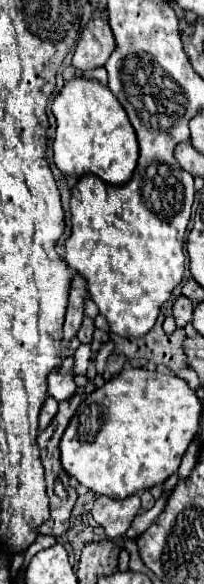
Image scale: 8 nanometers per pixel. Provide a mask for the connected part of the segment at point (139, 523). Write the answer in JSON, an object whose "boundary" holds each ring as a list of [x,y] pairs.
{"boundary":[[[164,493],[158,501],[156,501],[156,505],[152,507],[152,509],[148,509],[148,511],[144,511],[142,515],[138,515],[134,521],[132,521],[132,525],[130,525],[130,529],[126,531],[126,537],[128,539],[136,539],[140,533],[144,533],[148,527],[150,527],[150,523],[160,515],[160,511],[164,509],[164,505],[166,505],[166,499],[168,499],[168,493]]]}

